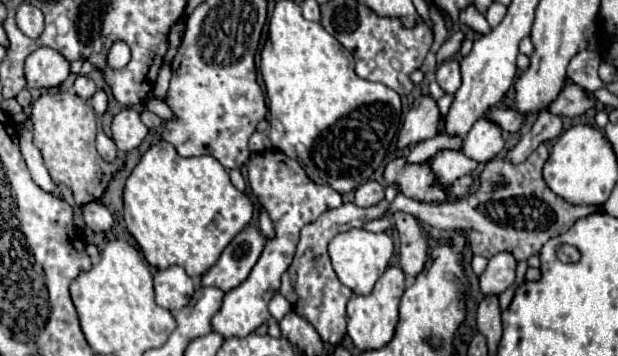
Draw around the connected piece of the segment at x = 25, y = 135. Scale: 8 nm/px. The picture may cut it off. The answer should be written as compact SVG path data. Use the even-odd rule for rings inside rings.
M21 128L19 130L19 142L21 142L21 154L29 166L29 172L33 176L33 180L41 186L41 190L45 190L47 194L51 194L53 198L57 200L65 200L63 194L57 192L57 186L55 182L51 180L45 164L43 164L43 158L41 158L41 152L37 150L37 146L33 144L33 132L29 128Z

